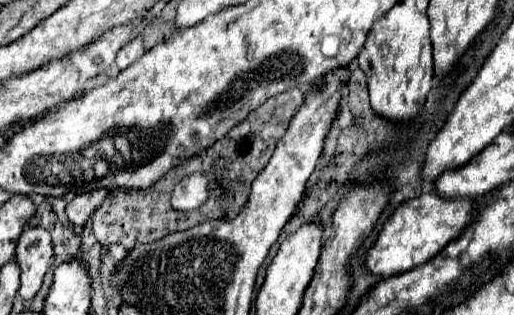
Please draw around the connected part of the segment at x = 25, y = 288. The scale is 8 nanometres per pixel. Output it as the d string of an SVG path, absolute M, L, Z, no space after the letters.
M26 225L16 247L16 263L20 267L20 289L18 295L22 299L32 299L40 285L42 277L46 275L48 267L52 265L52 239L50 233L42 227Z

